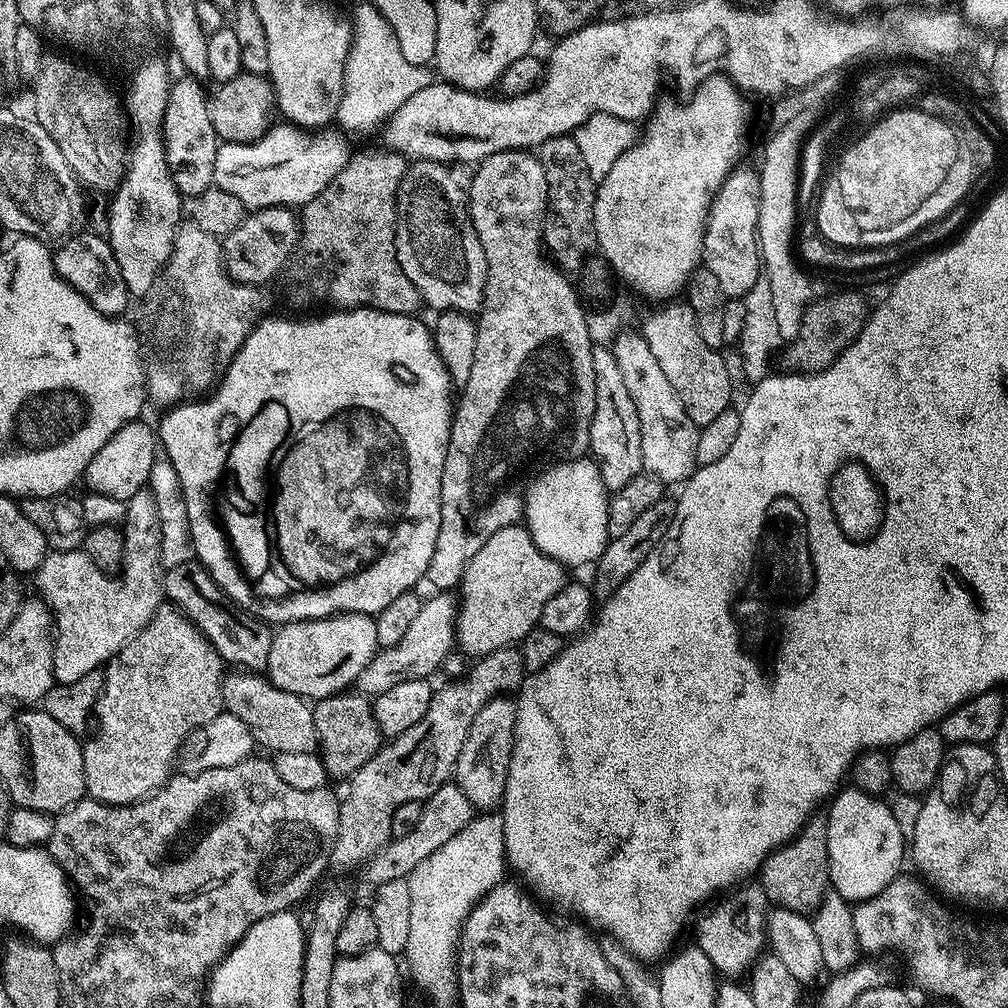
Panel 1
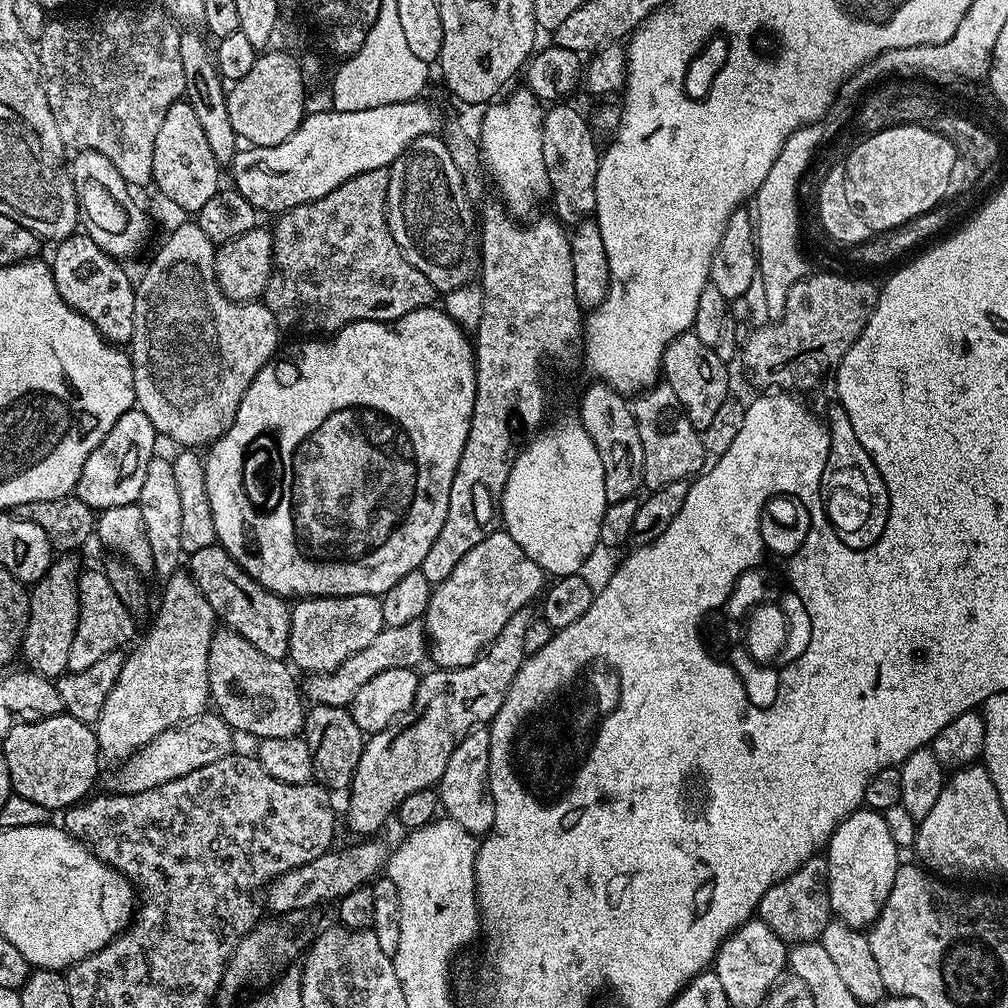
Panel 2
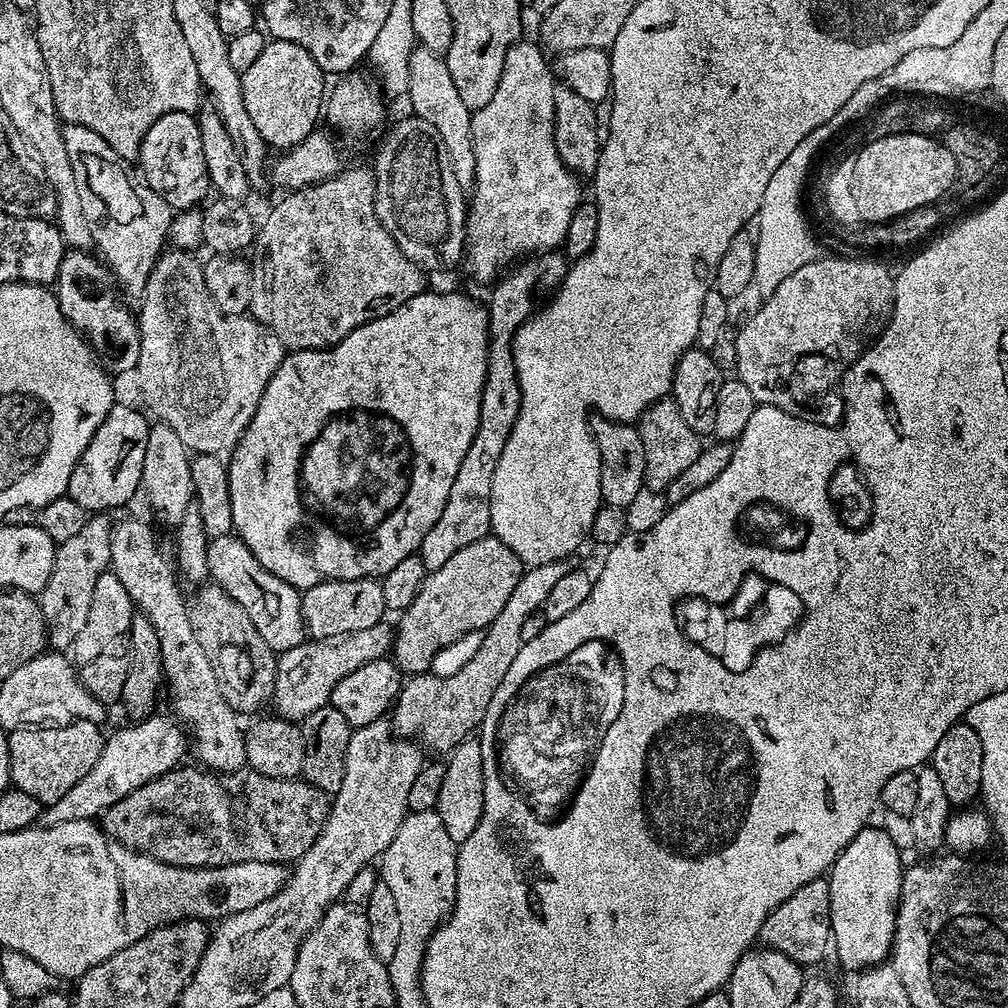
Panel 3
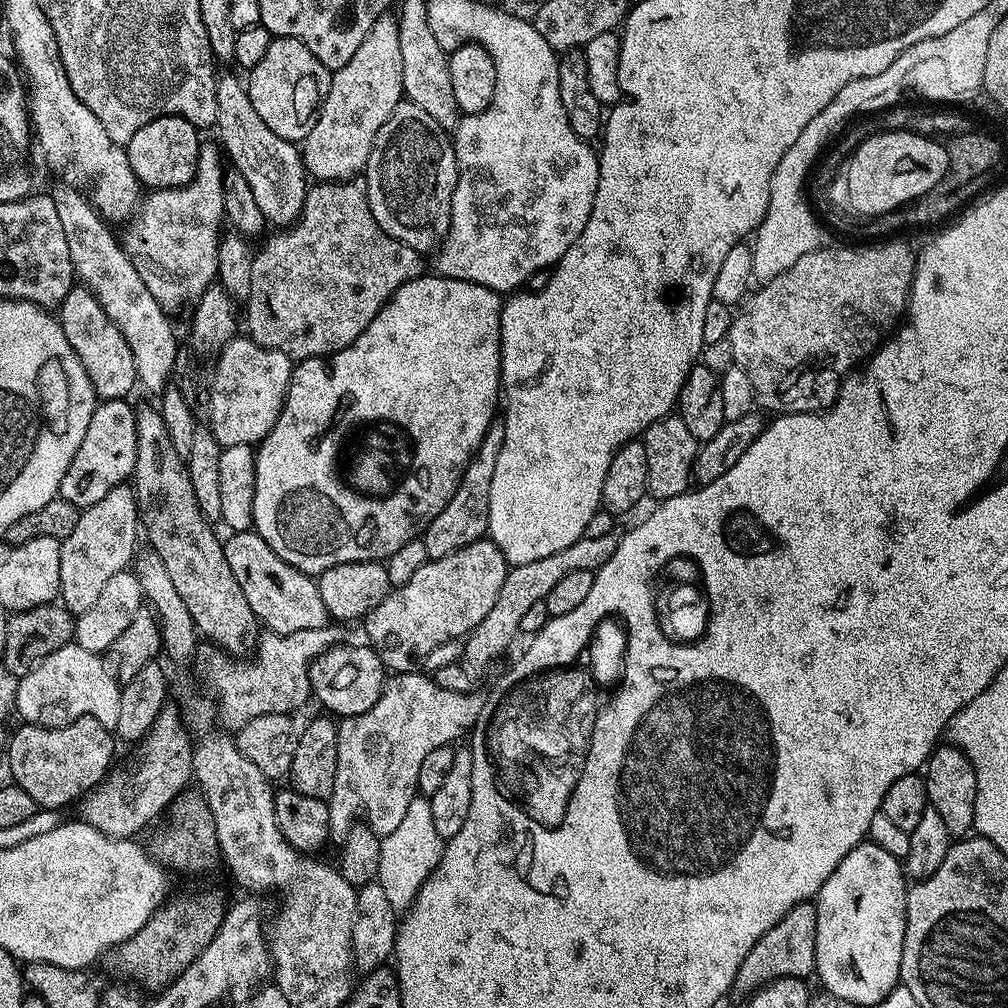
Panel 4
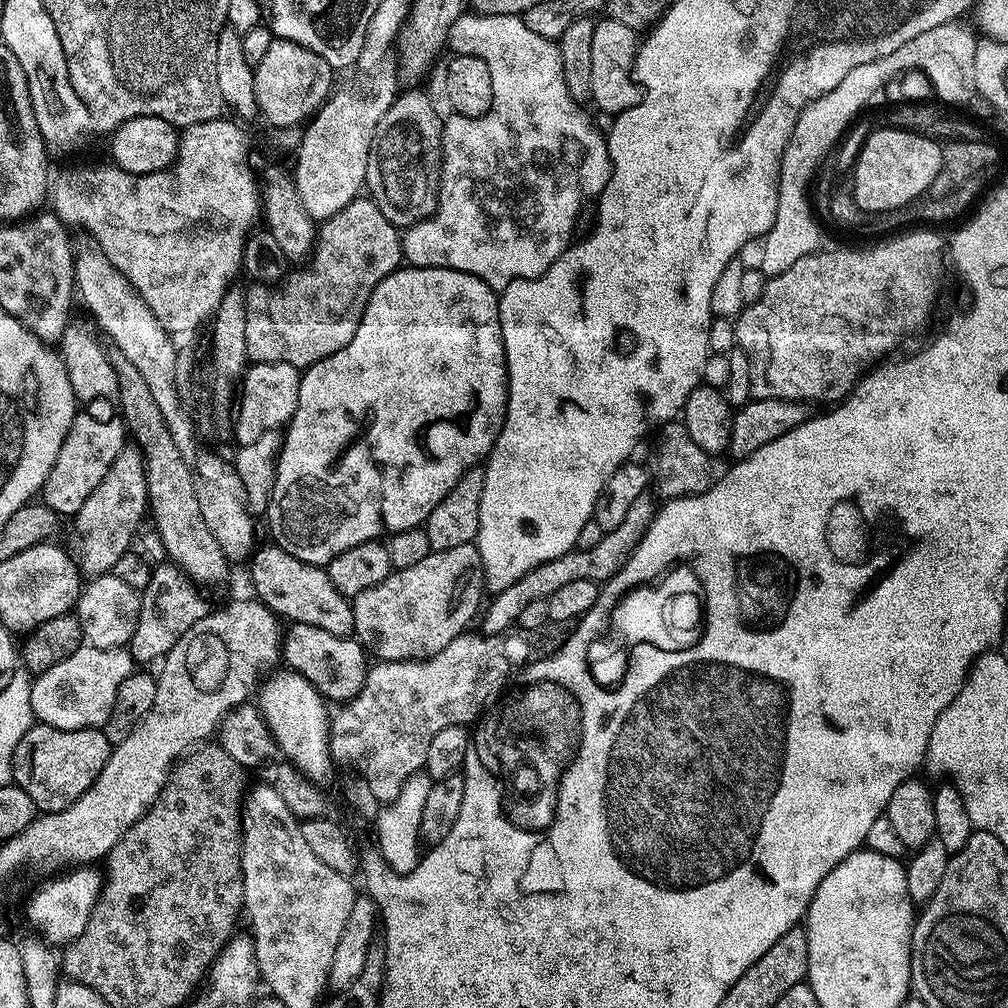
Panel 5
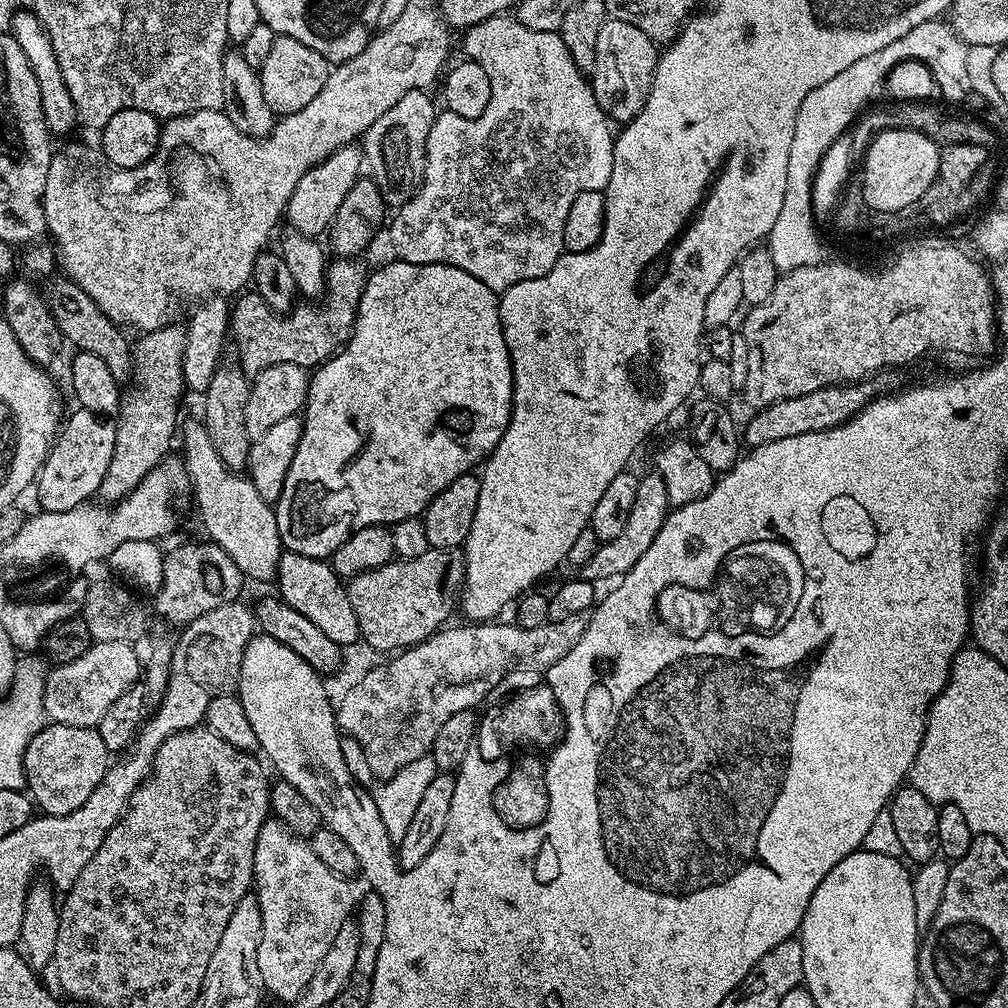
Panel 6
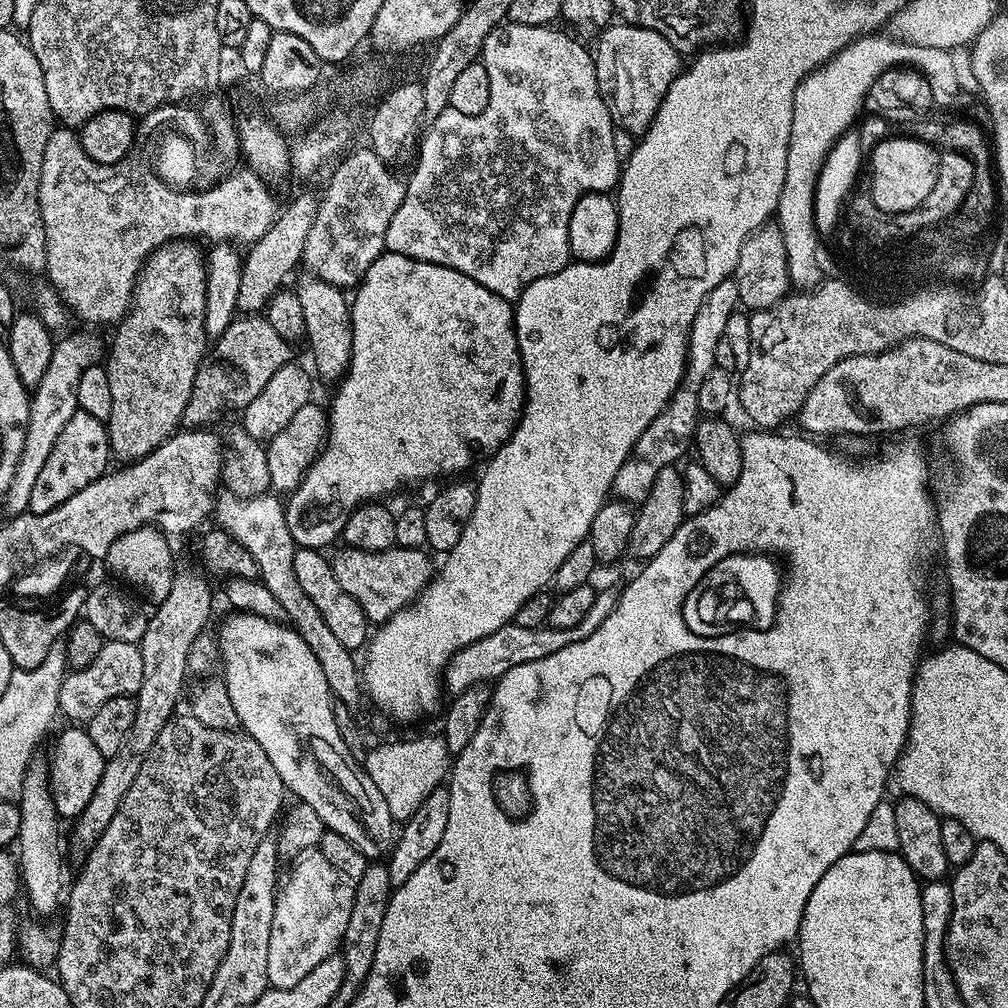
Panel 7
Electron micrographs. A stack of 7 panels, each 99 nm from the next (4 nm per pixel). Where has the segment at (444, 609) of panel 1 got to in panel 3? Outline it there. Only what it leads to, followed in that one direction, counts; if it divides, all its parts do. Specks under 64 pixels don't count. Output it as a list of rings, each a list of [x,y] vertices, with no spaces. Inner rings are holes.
[[[381,622],[354,634],[335,636],[332,640],[305,639],[304,643],[279,653],[276,681],[271,703],[276,704],[275,715],[293,722],[303,722],[314,710],[329,707],[334,686],[346,678],[358,666],[366,662],[385,659],[391,653],[394,628],[391,623]]]

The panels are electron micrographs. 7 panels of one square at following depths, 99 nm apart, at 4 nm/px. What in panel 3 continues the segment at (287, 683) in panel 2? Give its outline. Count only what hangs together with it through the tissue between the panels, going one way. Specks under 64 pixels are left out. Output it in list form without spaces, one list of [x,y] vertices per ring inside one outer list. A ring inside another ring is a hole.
[[[215,582],[205,583],[188,604],[190,624],[213,667],[222,696],[238,714],[254,712],[272,699],[277,672],[277,655],[254,628],[254,622],[236,600]]]

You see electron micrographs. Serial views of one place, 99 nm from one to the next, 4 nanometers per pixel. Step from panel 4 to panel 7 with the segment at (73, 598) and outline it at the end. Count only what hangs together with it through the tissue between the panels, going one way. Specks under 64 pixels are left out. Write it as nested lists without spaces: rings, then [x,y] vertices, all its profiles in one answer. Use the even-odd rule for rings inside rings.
[[[185,238],[171,240],[156,249],[145,260],[136,278],[136,288],[132,291],[128,315],[119,321],[115,329],[117,332],[112,340],[112,353],[109,356],[107,353],[106,356],[111,395],[110,418],[106,427],[111,455],[115,459],[117,456],[118,459],[124,460],[120,462],[135,462],[149,456],[157,446],[173,435],[184,417],[186,402],[192,396],[196,372],[205,359],[206,349],[210,344],[204,329],[208,265],[205,253],[200,253],[199,246],[201,247],[199,243]]]

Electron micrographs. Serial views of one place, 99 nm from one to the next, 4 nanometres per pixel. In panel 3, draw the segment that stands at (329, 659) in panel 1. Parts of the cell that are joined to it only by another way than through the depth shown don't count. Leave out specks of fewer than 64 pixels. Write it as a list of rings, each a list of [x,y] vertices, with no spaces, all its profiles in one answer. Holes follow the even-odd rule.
[[[374,576],[349,580],[323,580],[320,584],[303,589],[300,605],[307,635],[318,640],[332,640],[335,636],[366,630],[381,623],[386,616],[382,583]]]

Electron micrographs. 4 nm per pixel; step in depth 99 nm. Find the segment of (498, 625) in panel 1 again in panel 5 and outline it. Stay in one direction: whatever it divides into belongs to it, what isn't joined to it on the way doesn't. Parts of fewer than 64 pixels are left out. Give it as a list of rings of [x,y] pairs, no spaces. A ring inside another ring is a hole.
[[[475,543],[433,551],[422,562],[397,568],[378,586],[351,597],[352,631],[377,661],[429,660],[469,631],[468,623],[477,619],[485,603],[484,592],[484,566]]]

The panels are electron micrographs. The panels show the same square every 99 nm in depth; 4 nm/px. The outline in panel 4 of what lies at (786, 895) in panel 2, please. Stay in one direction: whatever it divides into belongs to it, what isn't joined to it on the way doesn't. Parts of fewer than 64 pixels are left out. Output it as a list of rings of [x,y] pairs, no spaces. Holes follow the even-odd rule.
[[[812,902],[796,904],[781,918],[779,922],[758,942],[754,942],[754,950],[746,954],[742,966],[738,970],[736,980],[732,983],[732,992],[747,998],[759,988],[764,988],[783,976],[811,977],[816,971],[816,939],[818,938],[818,914]]]

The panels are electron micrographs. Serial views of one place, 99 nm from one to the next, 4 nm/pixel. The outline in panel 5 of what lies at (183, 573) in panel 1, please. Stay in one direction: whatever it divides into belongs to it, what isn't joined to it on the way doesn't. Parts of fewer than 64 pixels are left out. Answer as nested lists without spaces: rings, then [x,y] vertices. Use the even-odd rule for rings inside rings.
[[[268,542],[265,548],[257,547],[251,553],[252,560],[252,588],[255,599],[265,604],[269,610],[276,613],[292,624],[318,626],[318,630],[326,630],[335,636],[353,635],[354,614],[349,599],[330,582],[327,571],[319,564],[307,564],[290,554],[286,550]]]

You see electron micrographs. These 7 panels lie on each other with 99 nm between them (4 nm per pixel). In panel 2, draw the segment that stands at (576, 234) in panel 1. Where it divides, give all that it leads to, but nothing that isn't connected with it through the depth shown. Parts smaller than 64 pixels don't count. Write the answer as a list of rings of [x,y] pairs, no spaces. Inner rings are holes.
[[[566,102],[551,105],[544,113],[542,158],[554,202],[555,217],[568,226],[574,226],[591,215],[596,208],[597,166],[600,150],[596,148],[591,123]]]

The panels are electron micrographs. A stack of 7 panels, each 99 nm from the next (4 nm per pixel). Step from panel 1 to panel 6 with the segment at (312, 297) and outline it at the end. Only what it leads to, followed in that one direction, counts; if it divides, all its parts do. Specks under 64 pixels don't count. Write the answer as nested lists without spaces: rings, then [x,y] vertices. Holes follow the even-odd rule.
[[[336,258],[333,261],[333,264],[331,261],[326,268],[326,295],[323,297],[322,303],[324,305],[321,306],[320,312],[308,305],[311,303],[300,302],[304,304],[298,305],[289,316],[279,316],[267,304],[269,301],[256,293],[255,290],[245,291],[239,297],[241,300],[237,304],[231,305],[230,340],[232,344],[233,342],[236,343],[236,352],[240,355],[238,363],[245,373],[255,374],[279,364],[293,364],[305,370],[315,369],[333,355],[338,346],[336,343],[340,339],[341,343],[351,333],[352,326],[356,322],[356,308],[360,305],[360,299],[364,293],[370,272],[369,269],[364,269],[359,264],[361,261],[356,258]]]

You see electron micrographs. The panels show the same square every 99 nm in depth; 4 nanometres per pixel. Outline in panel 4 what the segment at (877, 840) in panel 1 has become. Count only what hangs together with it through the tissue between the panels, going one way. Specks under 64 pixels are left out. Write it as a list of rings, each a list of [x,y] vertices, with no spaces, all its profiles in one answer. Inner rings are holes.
[[[874,843],[859,844],[826,878],[814,898],[818,914],[818,938],[816,939],[816,971],[824,983],[823,991],[834,998],[842,998],[853,1006],[882,1002],[901,983],[902,946],[906,934],[906,902],[909,885],[901,861],[895,860],[886,850]]]

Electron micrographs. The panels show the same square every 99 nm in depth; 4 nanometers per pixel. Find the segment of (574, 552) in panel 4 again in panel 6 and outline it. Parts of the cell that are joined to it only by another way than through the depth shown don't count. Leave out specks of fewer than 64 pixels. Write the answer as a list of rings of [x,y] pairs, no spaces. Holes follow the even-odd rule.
[[[649,470],[645,476],[639,477],[634,506],[630,506],[626,527],[618,533],[618,538],[601,543],[594,558],[590,558],[590,562],[586,562],[586,566],[582,566],[578,570],[579,579],[601,582],[600,580],[608,580],[611,576],[619,578],[626,575],[638,562],[638,558],[642,558],[642,554],[646,554],[646,550],[650,550],[650,542],[654,542],[654,538],[658,538],[658,530],[662,530],[669,511],[666,482],[662,480],[659,472]]]

